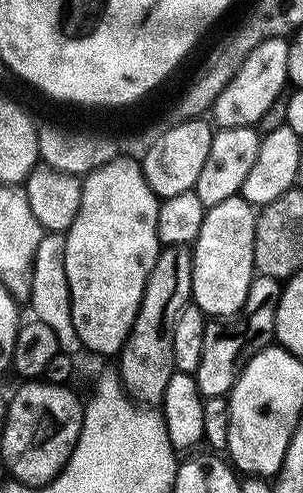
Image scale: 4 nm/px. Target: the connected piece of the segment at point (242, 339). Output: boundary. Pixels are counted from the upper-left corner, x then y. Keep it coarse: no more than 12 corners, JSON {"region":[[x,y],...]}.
{"region":[[255,276],[241,313],[207,324],[203,398],[226,397],[242,366],[275,340],[283,282]]}

